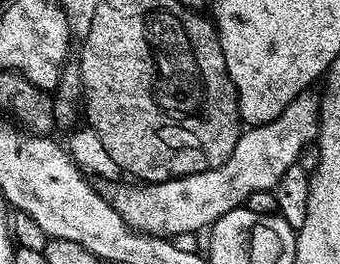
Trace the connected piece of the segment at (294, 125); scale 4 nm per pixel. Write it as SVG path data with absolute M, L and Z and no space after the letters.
M303 92L300 96L290 99L288 108L280 112L272 120L268 120L259 126L243 129L238 135L238 143L228 156L224 164L220 164L211 170L196 172L179 178L169 178L163 182L147 182L145 184L134 184L138 186L114 186L108 191L108 197L112 208L120 212L120 216L129 226L142 233L163 236L176 236L172 234L194 234L197 230L205 231L213 226L220 216L239 209L245 203L252 192L261 190L273 190L274 185L288 172L288 168L298 165L298 157L304 147L313 143L318 137L318 119L320 117L320 98L314 92Z

